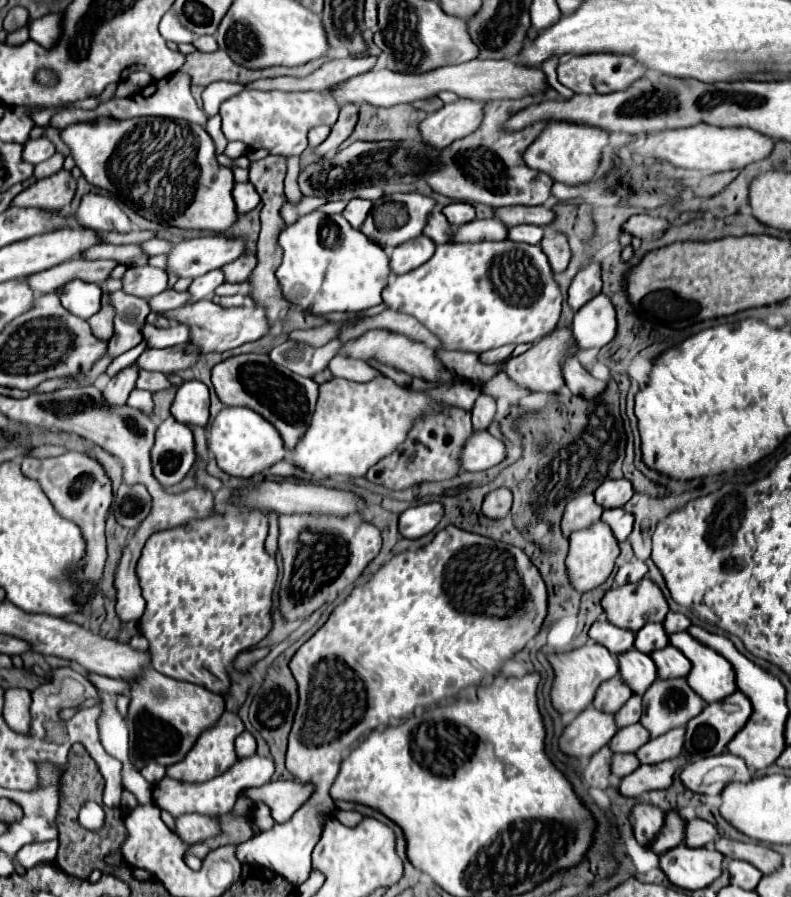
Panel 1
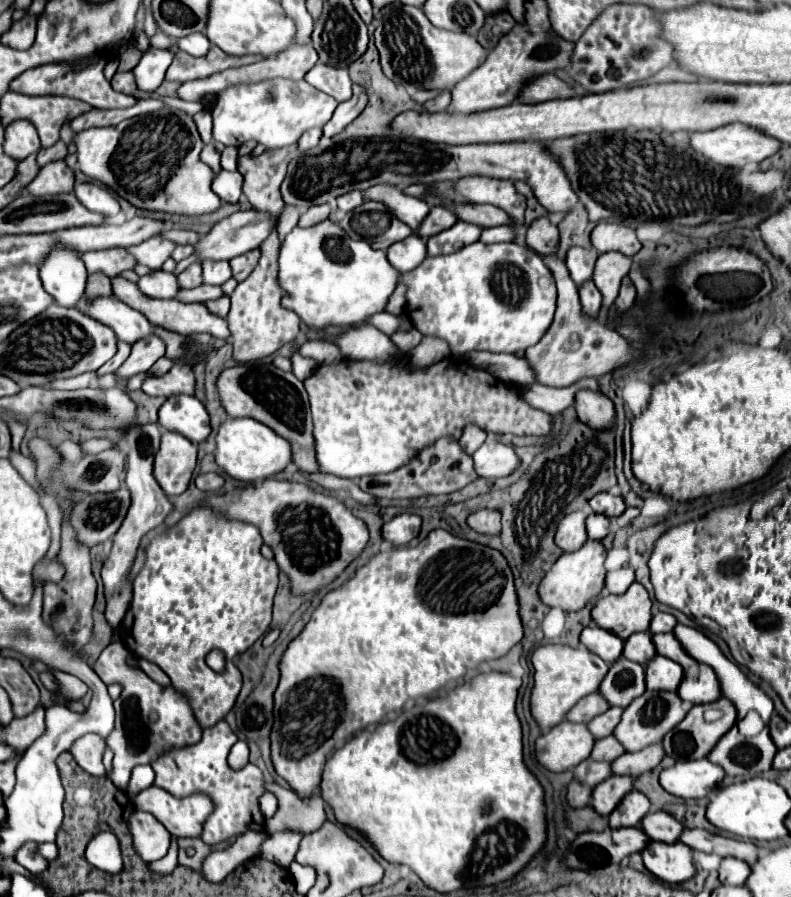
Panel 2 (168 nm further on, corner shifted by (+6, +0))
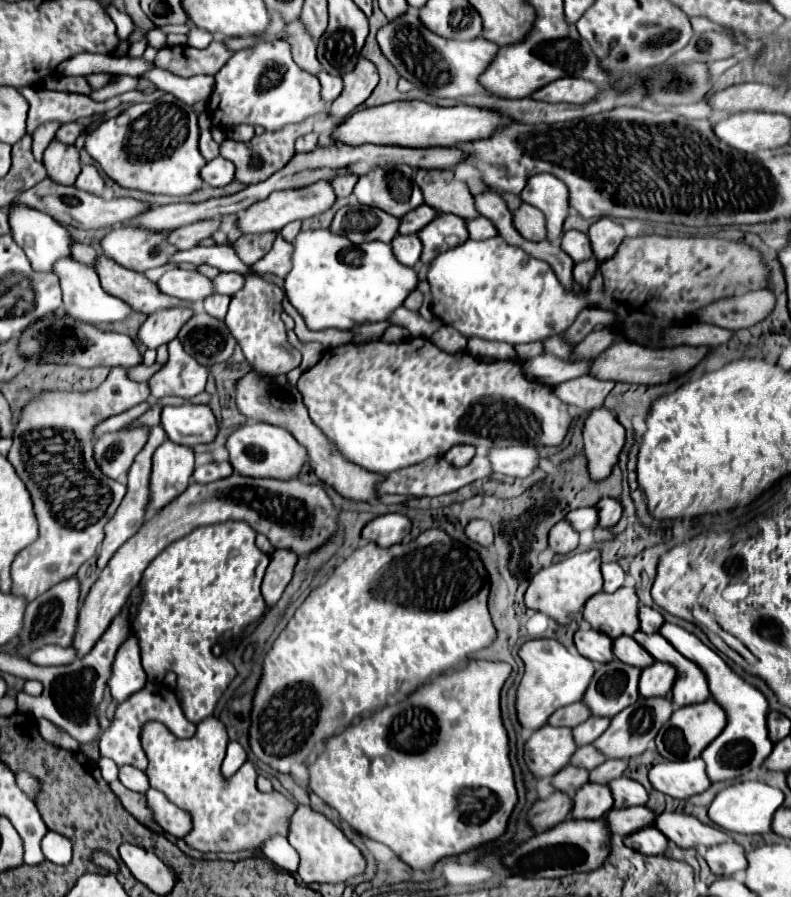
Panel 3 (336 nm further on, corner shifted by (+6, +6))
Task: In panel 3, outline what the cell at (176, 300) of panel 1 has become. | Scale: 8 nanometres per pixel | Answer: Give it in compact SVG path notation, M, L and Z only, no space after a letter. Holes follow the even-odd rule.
M222 272L214 278L214 288L218 294L236 294L244 286L244 276L236 272Z

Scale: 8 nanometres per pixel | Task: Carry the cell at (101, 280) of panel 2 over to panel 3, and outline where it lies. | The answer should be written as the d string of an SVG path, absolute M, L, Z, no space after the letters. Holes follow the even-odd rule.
M72 238L72 256L78 260L78 262L84 262L88 266L94 266L94 260L96 260L96 250L88 244L82 244L78 240Z

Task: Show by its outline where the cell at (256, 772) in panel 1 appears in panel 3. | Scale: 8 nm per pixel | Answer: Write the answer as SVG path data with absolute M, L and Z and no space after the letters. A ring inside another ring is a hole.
M154 788L146 792L146 798L148 798L148 806L156 816L156 822L166 834L174 838L184 838L184 834L188 834L188 830L192 828L192 820L184 810L174 806L160 790Z

